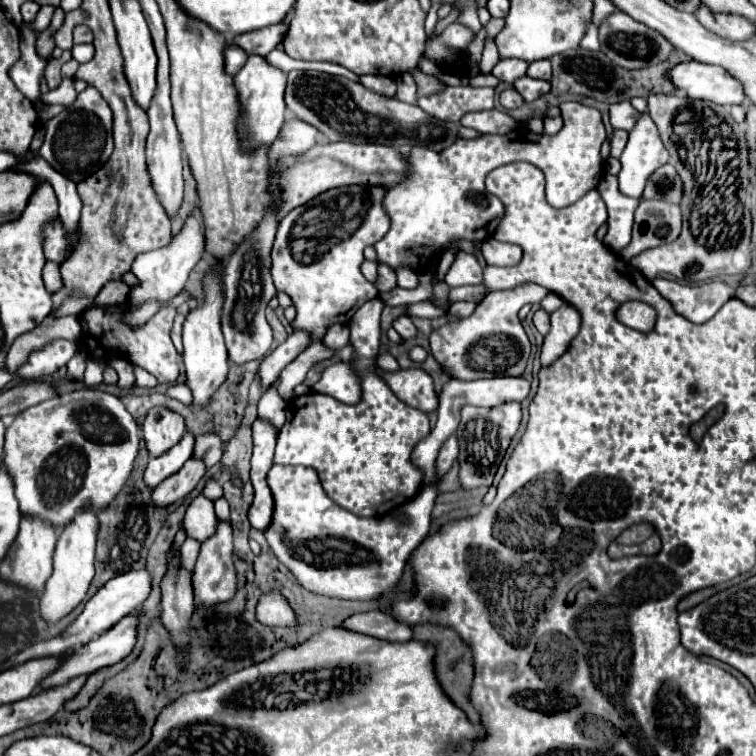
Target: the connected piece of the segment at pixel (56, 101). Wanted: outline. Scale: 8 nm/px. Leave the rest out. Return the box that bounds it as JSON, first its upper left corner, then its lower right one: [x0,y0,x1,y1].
[41,79,77,107]

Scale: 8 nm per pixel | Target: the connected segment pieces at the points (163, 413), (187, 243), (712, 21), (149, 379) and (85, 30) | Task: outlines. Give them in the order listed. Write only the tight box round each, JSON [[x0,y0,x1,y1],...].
[[143,407,187,457],[129,207,205,303],[695,5,755,41],[133,363,157,387],[73,25,93,43]]

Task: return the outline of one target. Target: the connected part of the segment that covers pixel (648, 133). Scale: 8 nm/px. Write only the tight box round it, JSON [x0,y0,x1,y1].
[619,115,669,199]

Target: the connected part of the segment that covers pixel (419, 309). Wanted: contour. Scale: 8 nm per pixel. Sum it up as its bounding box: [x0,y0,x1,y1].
[407,301,447,319]

